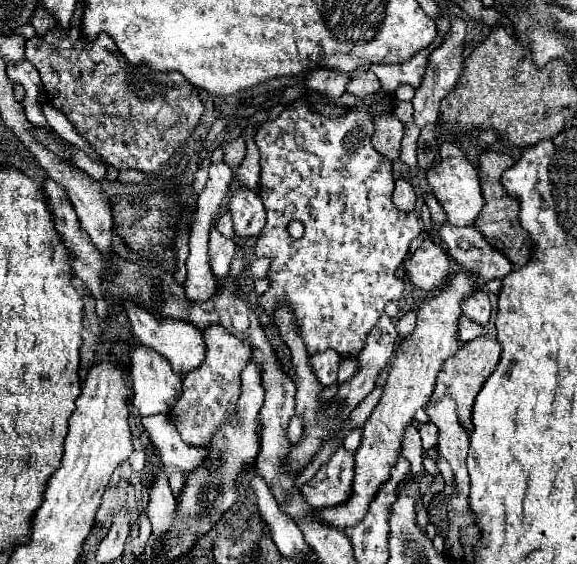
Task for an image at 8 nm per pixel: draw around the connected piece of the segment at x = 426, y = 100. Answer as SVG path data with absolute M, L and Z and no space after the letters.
M451 16L451 36L445 36L443 44L437 50L433 50L423 84L419 86L419 90L415 92L415 98L411 102L415 108L415 124L419 128L423 128L425 124L435 124L439 120L439 102L445 98L445 94L449 90L453 90L453 86L463 70L463 38L465 38L465 22L461 18Z

